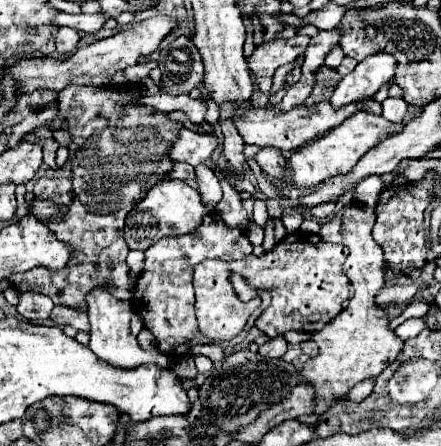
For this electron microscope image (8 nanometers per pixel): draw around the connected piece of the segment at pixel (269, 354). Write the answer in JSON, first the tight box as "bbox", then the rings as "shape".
{"bbox":[258,336,286,358],"shape":[[[280,336],[280,338],[272,338],[272,340],[268,340],[266,344],[262,344],[260,348],[258,348],[258,352],[262,354],[262,356],[266,356],[266,358],[282,358],[284,354],[286,354],[286,340],[284,340],[284,336]]]}

